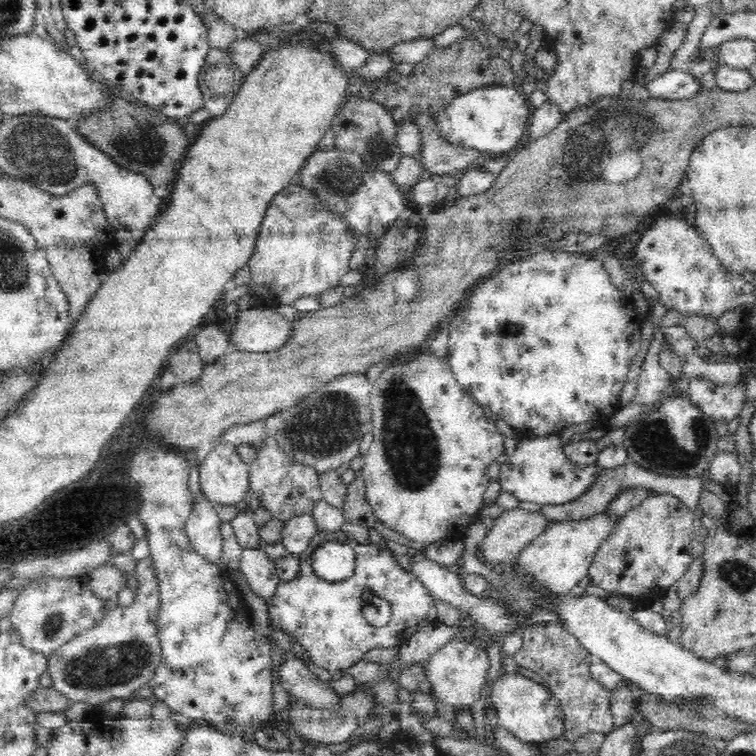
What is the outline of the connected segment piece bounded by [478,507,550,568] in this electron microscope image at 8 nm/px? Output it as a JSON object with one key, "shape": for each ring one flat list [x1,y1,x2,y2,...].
{"shape":[[519,507,503,511,479,544,482,558,495,568,512,565,524,546,528,546,549,523,541,511,525,511]]}

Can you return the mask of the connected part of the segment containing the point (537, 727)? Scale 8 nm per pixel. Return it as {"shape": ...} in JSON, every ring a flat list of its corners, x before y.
{"shape":[[503,671,490,685,490,700,499,718,498,726,512,733,518,740,539,745,540,742,563,736,566,726,563,726,565,716,562,705,544,686,519,673,507,674]]}

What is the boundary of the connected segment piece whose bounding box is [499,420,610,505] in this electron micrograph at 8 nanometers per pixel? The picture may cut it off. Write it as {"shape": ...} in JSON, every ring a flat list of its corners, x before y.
{"shape":[[583,422,564,429,558,435,538,437,535,439,520,439,516,450,501,460,499,483,506,492,511,492,524,502,536,502,542,505,561,505,575,501,588,492,599,479,599,476,610,468,599,466,597,463,588,466,572,464,564,454,565,445,581,433,586,433,594,426,604,427,600,422]]}

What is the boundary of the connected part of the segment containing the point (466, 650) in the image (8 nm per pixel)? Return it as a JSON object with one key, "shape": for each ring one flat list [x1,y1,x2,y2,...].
{"shape":[[457,638,446,643,440,650,434,651,424,662,424,666,425,675,432,686,432,696,436,701,454,705,456,710,461,710,471,708,471,705,479,700,490,668,490,660,487,652,480,646]]}

